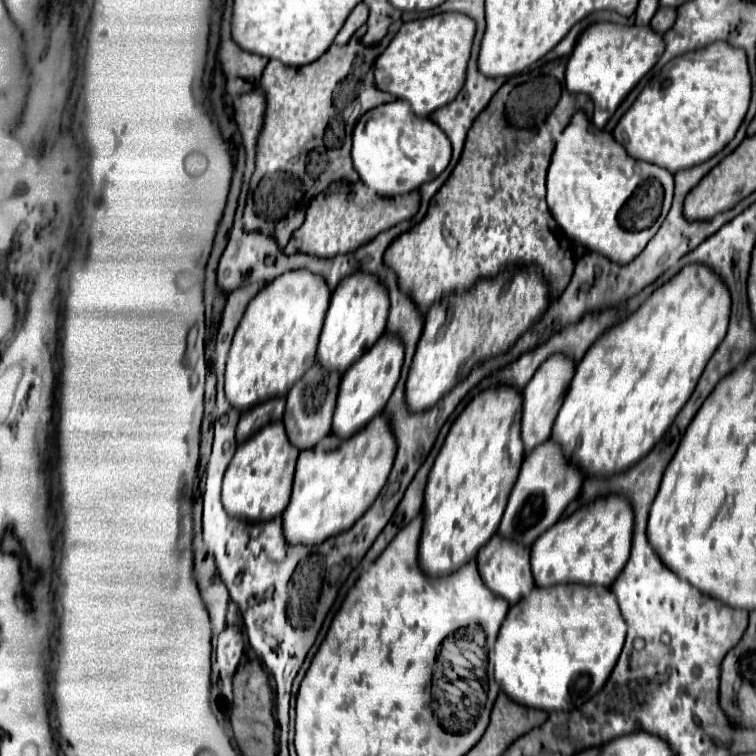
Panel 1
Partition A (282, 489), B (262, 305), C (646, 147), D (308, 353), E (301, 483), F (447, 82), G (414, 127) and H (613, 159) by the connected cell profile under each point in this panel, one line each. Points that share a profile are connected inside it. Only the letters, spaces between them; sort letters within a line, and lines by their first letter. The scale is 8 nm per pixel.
A
B D
C
E
F
G
H

